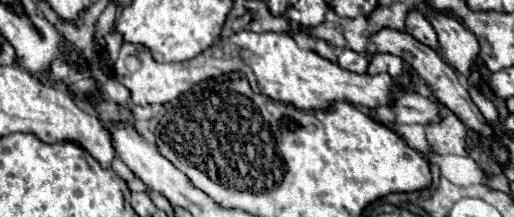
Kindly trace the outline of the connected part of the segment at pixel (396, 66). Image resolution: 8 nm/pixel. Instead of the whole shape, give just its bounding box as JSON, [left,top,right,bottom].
[368,54,402,78]

